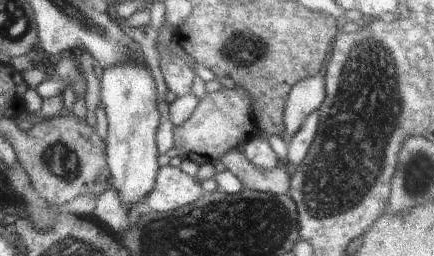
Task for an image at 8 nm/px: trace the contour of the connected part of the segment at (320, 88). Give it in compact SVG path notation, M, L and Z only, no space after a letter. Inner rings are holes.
M324 70L301 79L291 88L285 110L283 112L283 134L281 138L286 144L289 144L293 134L301 128L303 120L318 111L323 104L325 93L325 74Z

